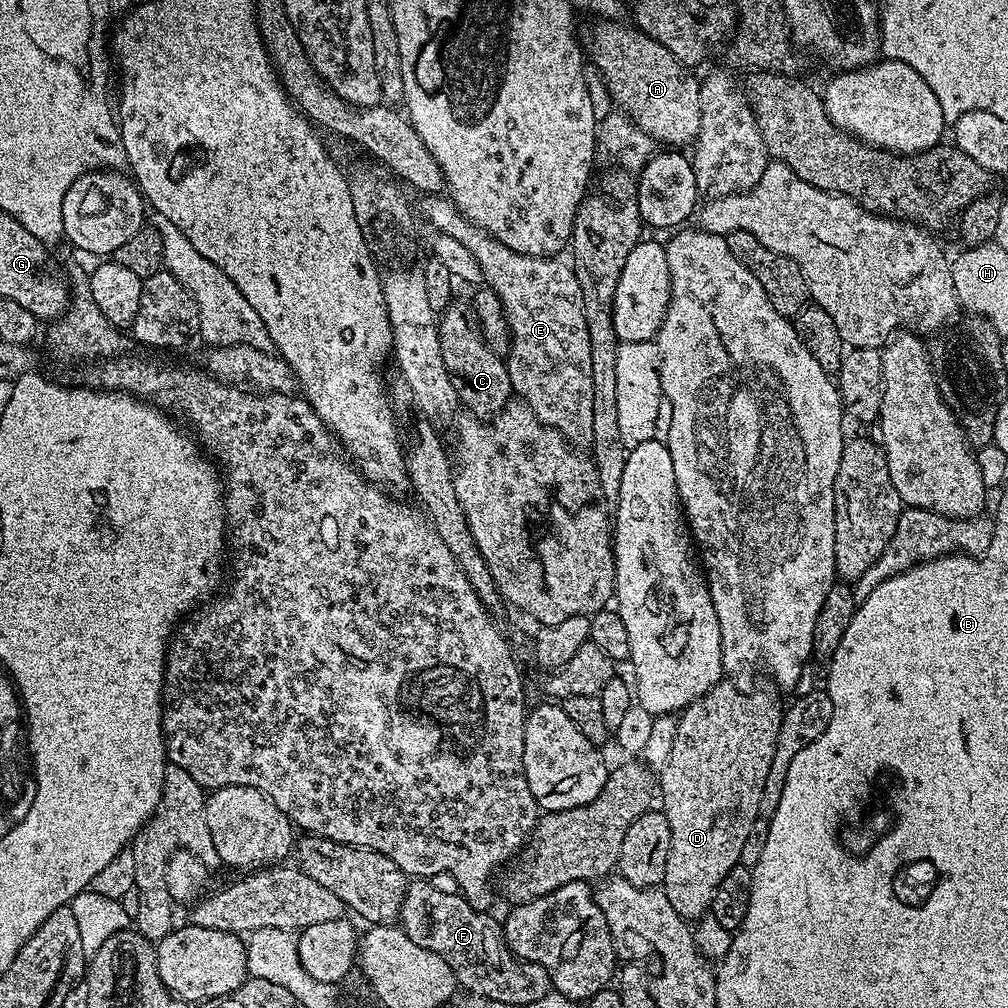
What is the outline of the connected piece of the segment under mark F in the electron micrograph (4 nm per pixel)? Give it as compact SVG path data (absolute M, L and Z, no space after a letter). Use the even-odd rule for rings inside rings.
M416 878L404 889L399 927L418 946L438 954L450 966L457 985L476 998L527 1006L553 991L552 979L541 964L521 960L508 948L503 927L488 912L479 912L459 892L442 894L431 882Z

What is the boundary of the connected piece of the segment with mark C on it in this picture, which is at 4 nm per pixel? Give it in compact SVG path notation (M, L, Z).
M453 302L439 317L440 349L446 370L457 391L459 403L468 407L473 417L485 422L492 419L496 413L510 403L514 393L507 373L505 357L494 354L486 346L482 338L482 330L478 326L478 318L474 314L471 303Z

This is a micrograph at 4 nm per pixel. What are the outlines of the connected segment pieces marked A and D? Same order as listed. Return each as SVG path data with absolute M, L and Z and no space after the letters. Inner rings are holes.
M600 22L592 32L592 41L586 44L586 52L596 63L599 79L604 81L612 95L612 103L624 115L629 116L638 127L660 146L691 145L700 132L700 80L692 77L689 65L678 62L666 46L654 38L641 34L633 27L623 28L620 22Z
M727 682L714 685L679 713L674 746L670 746L670 758L662 766L664 773L658 776L658 800L664 803L662 811L670 822L670 854L662 891L683 920L700 920L711 909L714 890L718 890L722 878L740 863L746 834L760 816L762 786L766 786L766 774L770 774L770 762L774 762L781 715L781 705L776 705L770 693L752 692L747 696Z

